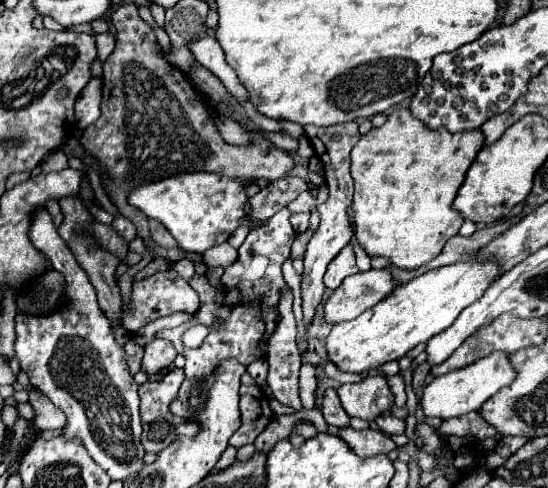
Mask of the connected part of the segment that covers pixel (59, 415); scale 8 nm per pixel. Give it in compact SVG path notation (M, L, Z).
M29 391L29 405L33 407L33 425L39 431L61 429L65 425L65 413L57 409L41 391Z

